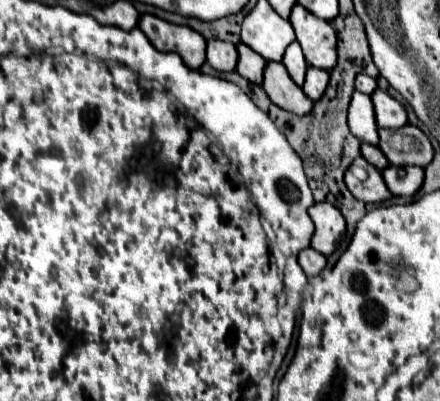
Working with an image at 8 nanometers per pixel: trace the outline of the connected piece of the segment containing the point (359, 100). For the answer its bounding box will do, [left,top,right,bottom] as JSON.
[348,91,378,145]

